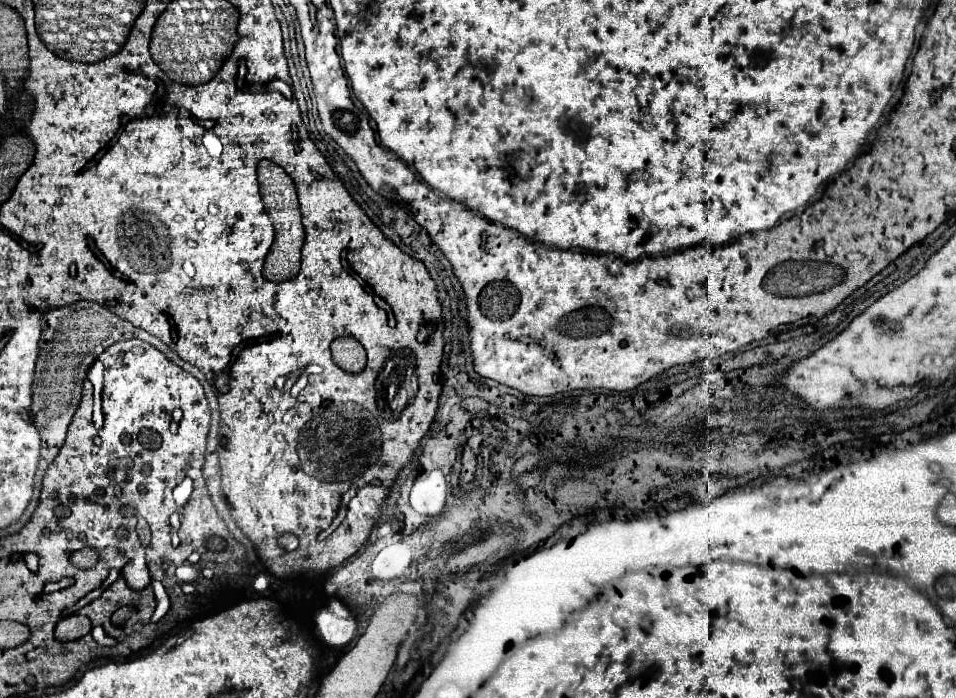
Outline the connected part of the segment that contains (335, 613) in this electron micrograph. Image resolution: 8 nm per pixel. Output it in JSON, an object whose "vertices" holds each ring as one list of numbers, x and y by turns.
{"vertices":[[331,597,329,603,317,611,313,623,321,643,333,649,345,647,355,637,357,631,355,615,347,607,347,603,337,597]]}

